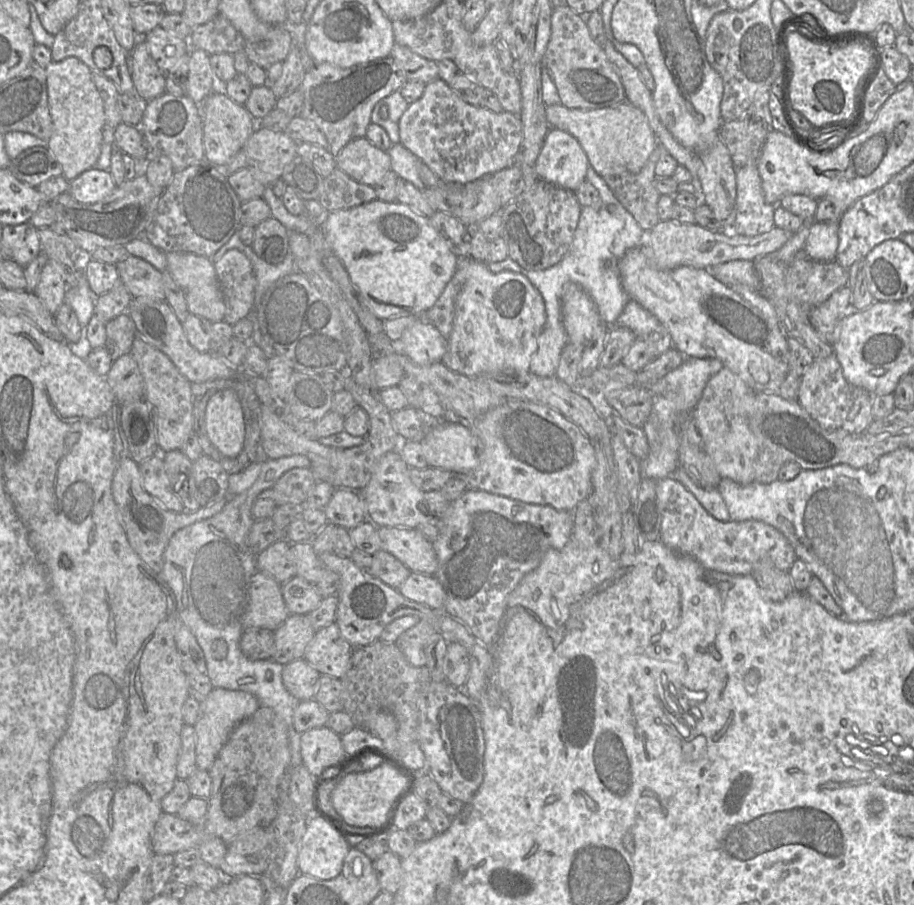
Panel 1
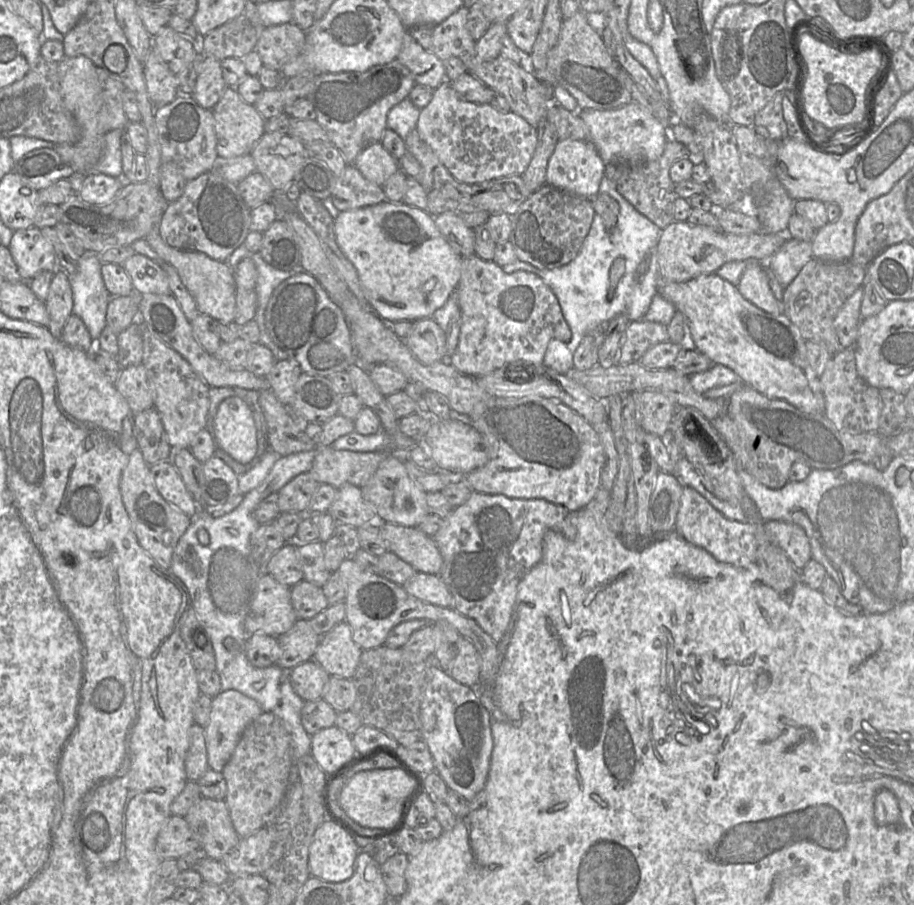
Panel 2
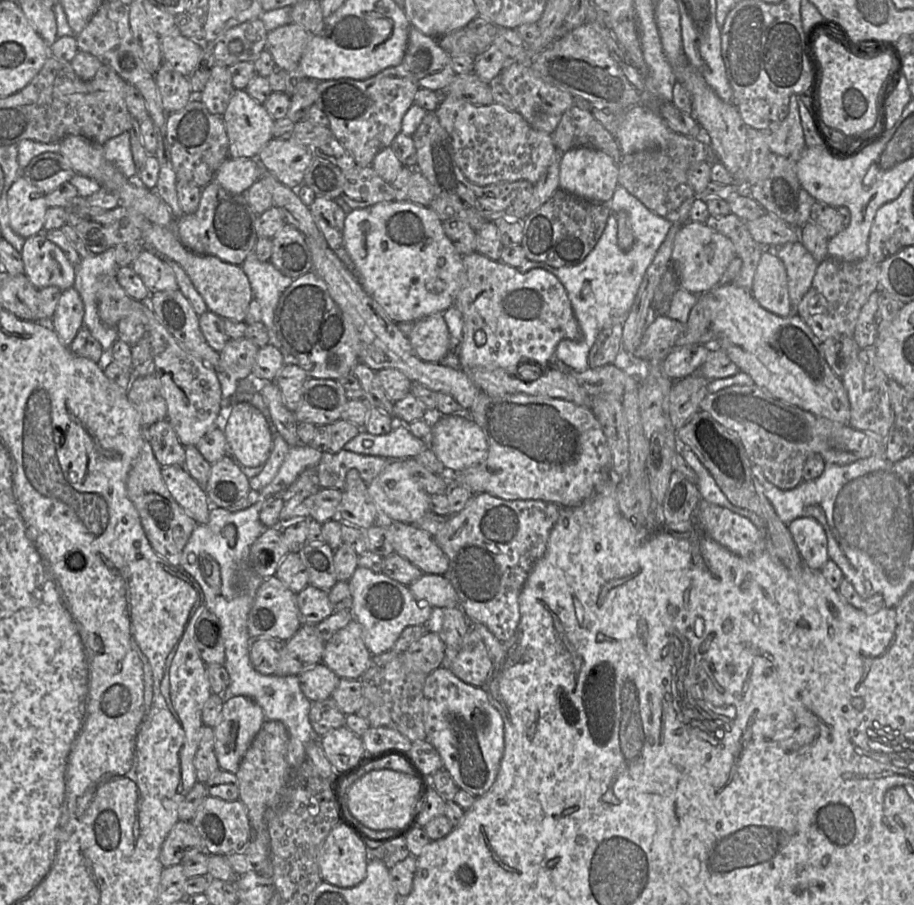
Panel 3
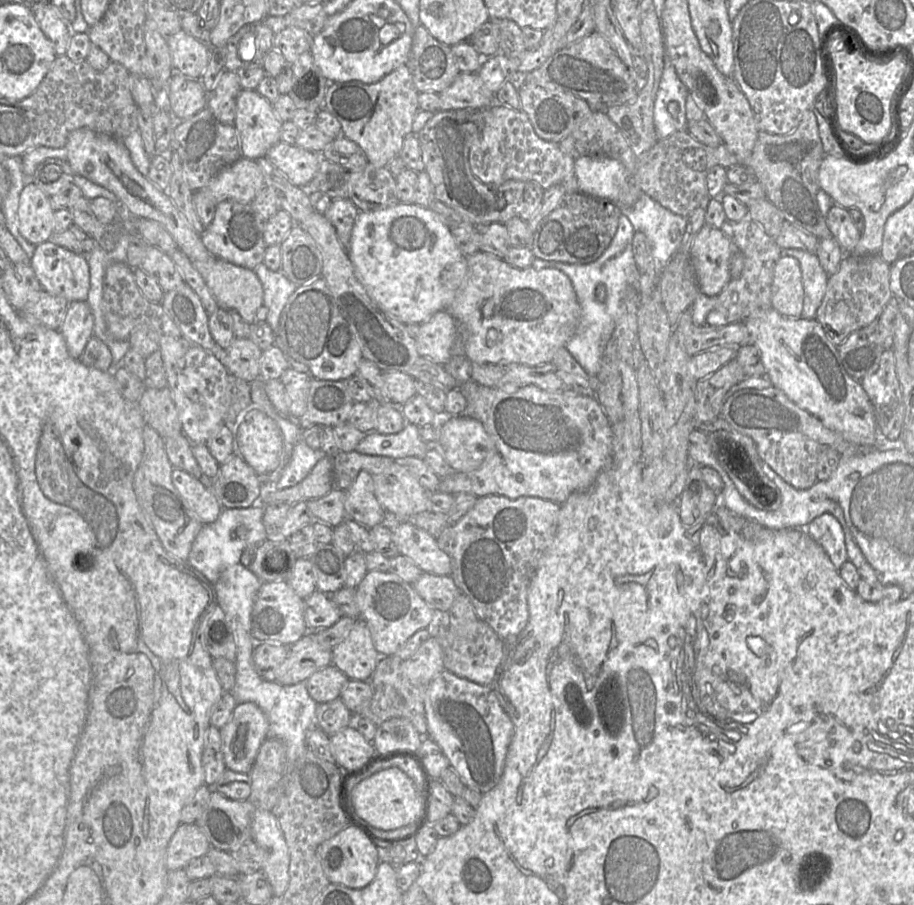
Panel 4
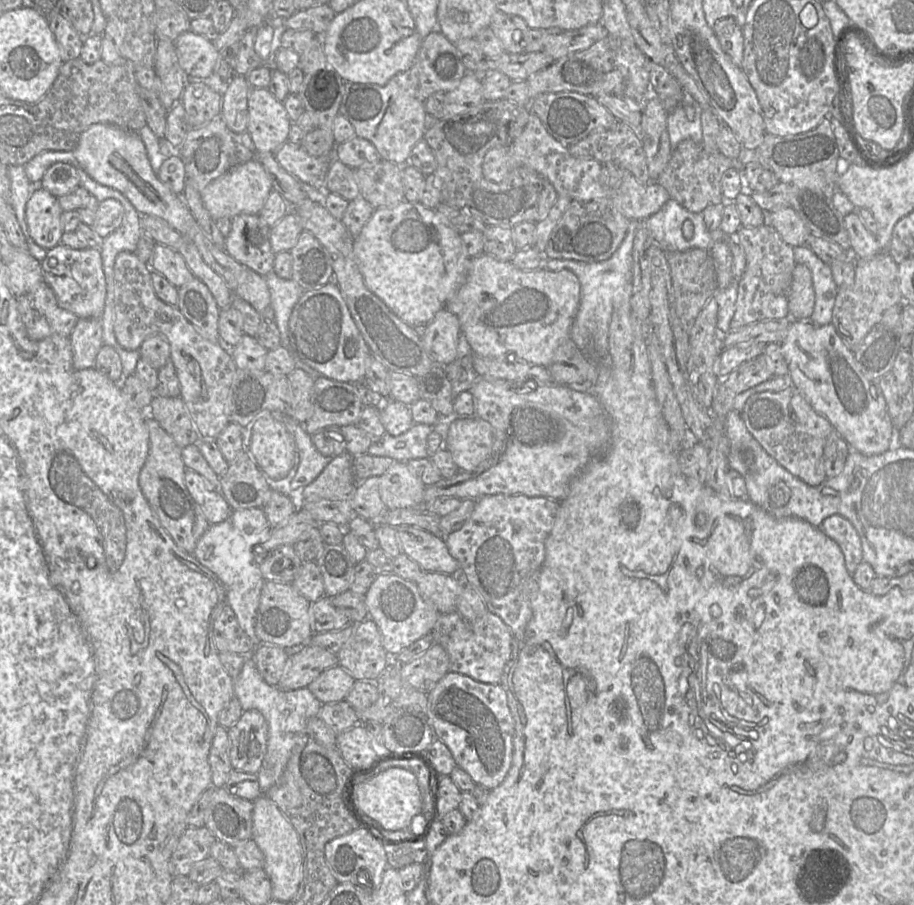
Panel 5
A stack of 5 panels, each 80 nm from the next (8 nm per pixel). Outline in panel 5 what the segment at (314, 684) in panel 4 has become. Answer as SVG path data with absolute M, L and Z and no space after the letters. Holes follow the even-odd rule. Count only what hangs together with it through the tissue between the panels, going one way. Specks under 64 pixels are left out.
M340 665L323 671L309 685L309 690L322 703L345 700L356 680Z

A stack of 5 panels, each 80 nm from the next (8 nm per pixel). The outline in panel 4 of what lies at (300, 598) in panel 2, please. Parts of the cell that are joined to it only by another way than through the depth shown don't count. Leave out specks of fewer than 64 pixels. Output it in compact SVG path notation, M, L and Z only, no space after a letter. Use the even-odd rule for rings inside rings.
M317 590L304 599L304 604L304 619L309 631L330 627L342 617L329 596Z

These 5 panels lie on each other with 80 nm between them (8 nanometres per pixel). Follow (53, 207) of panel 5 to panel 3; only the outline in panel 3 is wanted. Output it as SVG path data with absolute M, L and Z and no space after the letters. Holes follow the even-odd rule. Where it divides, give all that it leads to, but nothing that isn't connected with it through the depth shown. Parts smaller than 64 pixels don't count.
M19 176L8 189L7 207L12 230L23 238L44 232L48 209L45 195L38 187Z

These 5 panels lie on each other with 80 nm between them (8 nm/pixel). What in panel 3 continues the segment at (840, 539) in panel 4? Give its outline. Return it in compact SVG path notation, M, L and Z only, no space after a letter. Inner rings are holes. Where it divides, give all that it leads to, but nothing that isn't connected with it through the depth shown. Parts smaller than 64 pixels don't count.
M798 518L791 521L787 528L805 566L820 570L830 561L826 531L817 520Z

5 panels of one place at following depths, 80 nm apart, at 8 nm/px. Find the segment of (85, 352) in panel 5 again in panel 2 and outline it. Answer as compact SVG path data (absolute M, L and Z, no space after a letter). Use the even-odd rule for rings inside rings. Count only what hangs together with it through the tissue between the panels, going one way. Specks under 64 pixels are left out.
M62 270L53 273L44 302L49 313L50 331L59 337L66 321L73 314L73 293L69 276Z

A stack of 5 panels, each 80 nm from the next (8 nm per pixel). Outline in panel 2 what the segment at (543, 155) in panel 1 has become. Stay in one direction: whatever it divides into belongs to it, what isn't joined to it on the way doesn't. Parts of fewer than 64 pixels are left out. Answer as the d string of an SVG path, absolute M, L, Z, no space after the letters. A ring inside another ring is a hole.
M573 139L559 140L548 161L546 183L585 198L592 198L600 193L600 184L605 176L606 166L607 164L590 142Z

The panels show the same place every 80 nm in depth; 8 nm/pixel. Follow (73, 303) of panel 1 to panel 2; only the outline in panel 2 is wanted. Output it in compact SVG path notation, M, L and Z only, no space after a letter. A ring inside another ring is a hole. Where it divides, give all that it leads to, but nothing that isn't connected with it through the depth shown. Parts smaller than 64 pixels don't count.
M91 253L81 258L78 270L69 276L74 302L73 314L83 321L95 342L106 327L106 311L112 297L102 280L103 262L98 254Z

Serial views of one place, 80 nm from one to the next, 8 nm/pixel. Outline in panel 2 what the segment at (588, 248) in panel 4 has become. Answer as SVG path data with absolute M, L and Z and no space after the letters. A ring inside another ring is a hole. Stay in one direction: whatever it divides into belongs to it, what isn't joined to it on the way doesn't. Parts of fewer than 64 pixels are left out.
M545 184L533 191L517 211L510 215L512 231L509 242L513 245L519 261L529 263L538 269L558 268L577 257L591 229L595 215L590 198Z

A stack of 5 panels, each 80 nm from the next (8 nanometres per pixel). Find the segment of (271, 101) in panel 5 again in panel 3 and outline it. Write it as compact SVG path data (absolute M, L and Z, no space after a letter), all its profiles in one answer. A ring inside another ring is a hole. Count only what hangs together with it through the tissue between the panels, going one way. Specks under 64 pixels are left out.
M234 90L221 118L229 139L229 158L257 159L262 148L274 138L275 120L245 90Z

